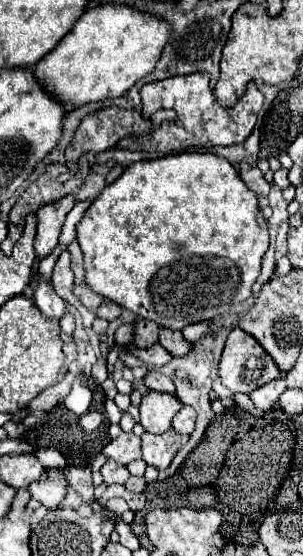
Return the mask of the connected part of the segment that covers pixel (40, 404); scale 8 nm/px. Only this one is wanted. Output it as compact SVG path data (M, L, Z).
M66 373L66 377L64 377L60 383L54 383L54 385L50 385L46 391L42 391L42 395L38 395L38 399L34 399L34 401L28 405L28 409L34 411L34 413L50 411L54 405L58 405L60 399L64 399L64 397L70 393L74 379L76 379L74 373Z

